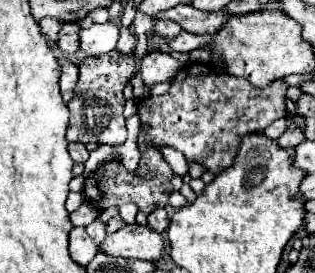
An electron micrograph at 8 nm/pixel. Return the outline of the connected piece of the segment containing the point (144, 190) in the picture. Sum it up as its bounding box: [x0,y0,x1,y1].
[82,145,182,213]

